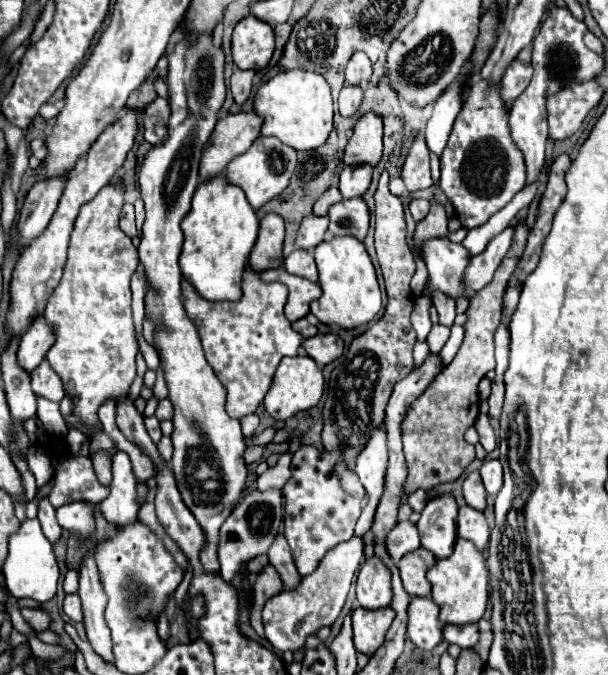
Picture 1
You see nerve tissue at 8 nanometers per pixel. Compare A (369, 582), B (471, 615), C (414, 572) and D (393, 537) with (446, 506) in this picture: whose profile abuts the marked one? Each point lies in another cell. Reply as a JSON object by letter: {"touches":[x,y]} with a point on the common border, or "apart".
{"A":"apart","B":{"touches":[450,553]},"C":{"touches":[428,550]},"D":{"touches":[418,534]}}

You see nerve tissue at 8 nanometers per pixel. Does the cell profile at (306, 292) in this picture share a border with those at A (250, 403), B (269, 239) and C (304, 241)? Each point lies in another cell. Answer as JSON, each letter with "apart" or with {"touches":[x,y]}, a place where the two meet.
{"A":{"touches":[287,294]},"B":{"touches":[270,268]},"C":"apart"}

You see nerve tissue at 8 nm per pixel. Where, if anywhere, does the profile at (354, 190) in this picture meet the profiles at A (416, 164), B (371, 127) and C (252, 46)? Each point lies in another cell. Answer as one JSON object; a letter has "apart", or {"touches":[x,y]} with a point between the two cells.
{"A":"apart","B":{"touches":[359,164]},"C":"apart"}

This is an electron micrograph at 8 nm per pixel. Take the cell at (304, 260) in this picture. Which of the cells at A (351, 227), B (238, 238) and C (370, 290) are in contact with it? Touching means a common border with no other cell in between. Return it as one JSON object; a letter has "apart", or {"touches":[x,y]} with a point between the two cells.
{"A":"apart","B":"apart","C":{"touches":[316,266]}}

